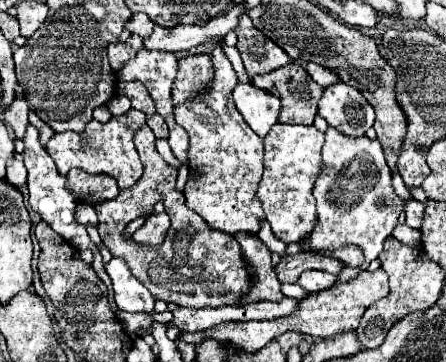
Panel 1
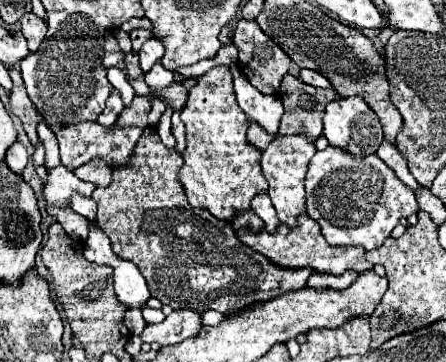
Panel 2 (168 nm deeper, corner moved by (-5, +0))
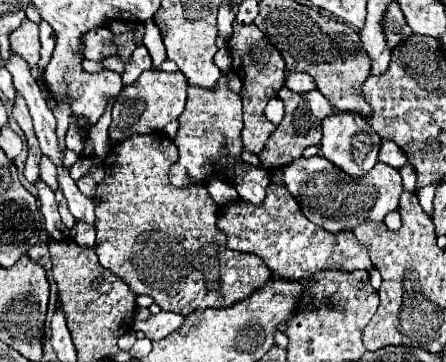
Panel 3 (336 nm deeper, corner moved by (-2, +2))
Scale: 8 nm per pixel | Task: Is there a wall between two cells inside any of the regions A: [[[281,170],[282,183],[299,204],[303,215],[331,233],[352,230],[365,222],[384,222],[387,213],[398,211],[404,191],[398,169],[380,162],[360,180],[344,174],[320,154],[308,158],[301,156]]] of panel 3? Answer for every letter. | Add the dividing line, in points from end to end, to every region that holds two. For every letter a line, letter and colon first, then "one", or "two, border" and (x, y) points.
A: one

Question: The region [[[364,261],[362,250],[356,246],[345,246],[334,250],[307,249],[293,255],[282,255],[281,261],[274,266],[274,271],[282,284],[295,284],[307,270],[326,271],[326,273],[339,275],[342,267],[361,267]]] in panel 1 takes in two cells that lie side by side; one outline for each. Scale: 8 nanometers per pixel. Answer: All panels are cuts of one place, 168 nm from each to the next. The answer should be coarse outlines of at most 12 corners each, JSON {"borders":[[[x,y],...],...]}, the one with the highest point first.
{"borders":[[[356,246],[334,250],[321,249],[316,253],[333,257],[347,268],[361,267],[365,261]],[[312,249],[282,255],[274,271],[282,284],[307,270],[339,275],[341,261]]]}

